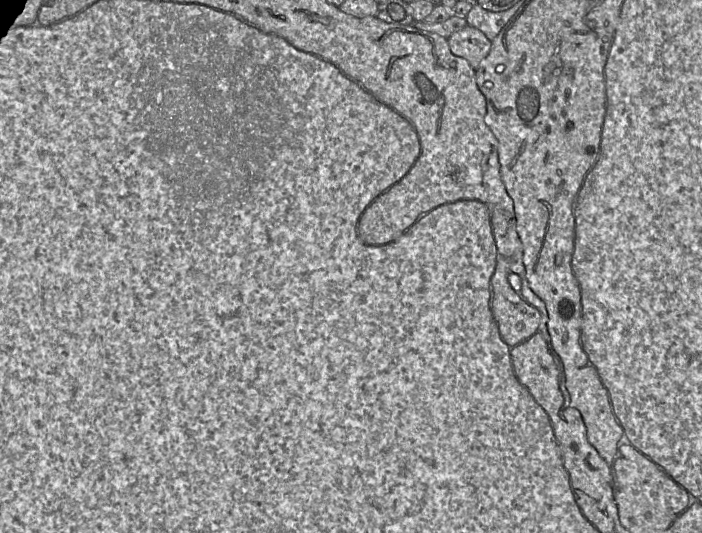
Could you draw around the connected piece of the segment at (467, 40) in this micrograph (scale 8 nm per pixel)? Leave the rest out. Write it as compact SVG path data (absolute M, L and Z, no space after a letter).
M466 25L448 38L449 49L455 56L465 59L476 70L488 54L491 41L477 28Z

